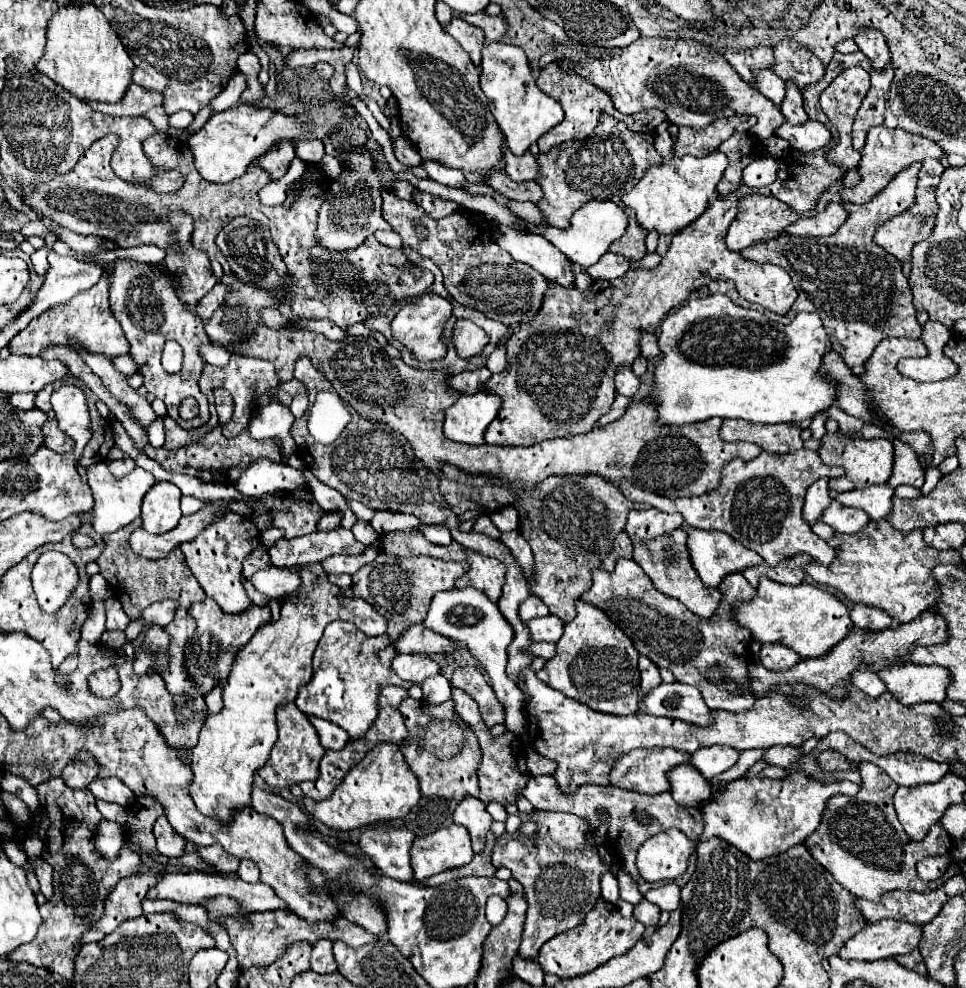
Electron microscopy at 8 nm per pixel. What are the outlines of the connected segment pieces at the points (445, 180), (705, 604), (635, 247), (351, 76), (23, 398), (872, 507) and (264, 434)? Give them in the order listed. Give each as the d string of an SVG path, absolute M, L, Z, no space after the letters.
M421 160L421 168L423 168L423 170L429 174L429 178L433 178L435 182L445 184L445 186L463 188L463 186L465 186L465 182L467 182L461 170L447 168L447 166L437 164L437 162L431 162L431 160Z
M683 528L673 530L673 534L667 534L665 538L659 538L657 542L649 542L649 546L633 546L633 558L645 570L645 574L651 578L651 582L655 584L659 592L681 600L693 614L701 618L709 618L719 606L721 592L717 588L705 586L689 562L689 556L685 550L685 530Z
M629 214L629 228L627 228L627 232L619 241L611 244L609 251L625 254L627 258L633 258L633 260L641 260L647 254L647 250L645 250L645 236L647 236L647 230L643 226L639 226L635 214Z
M350 62L346 65L346 76L347 76L347 83L348 86L355 91L357 96L359 97L362 93L362 82L359 74L358 67Z
M15 394L9 402L17 410L31 410L35 406L35 394Z
M869 486L867 490L851 490L837 494L837 502L851 508L865 510L871 518L887 518L893 508L895 490L885 486Z
M269 402L265 406L259 406L253 414L253 418L249 420L249 436L255 440L263 440L263 438L281 438L283 442L283 450L285 454L293 454L295 452L295 442L289 436L289 430L295 422L295 416L291 412L289 406L281 404L281 402Z

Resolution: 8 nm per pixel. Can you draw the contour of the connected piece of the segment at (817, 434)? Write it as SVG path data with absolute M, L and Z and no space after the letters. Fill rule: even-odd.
M823 412L817 414L817 418L813 418L811 422L811 430L813 430L813 438L823 438L825 436L825 422L827 422L827 416Z

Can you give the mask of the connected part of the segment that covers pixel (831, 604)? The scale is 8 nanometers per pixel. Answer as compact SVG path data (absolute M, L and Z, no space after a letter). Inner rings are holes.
M759 578L757 594L751 600L737 602L733 608L733 620L747 628L753 640L757 640L761 646L779 642L787 648L793 648L801 658L827 654L831 646L843 640L843 636L853 628L847 606L833 594L809 584L787 586L769 578Z

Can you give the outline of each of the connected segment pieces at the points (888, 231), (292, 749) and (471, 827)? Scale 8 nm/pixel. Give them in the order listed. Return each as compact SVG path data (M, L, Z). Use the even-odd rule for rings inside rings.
M925 158L925 168L919 174L919 184L917 184L917 194L915 194L915 204L911 208L907 208L903 214L897 214L893 218L889 218L885 224L881 224L873 236L873 242L877 246L881 246L887 254L895 256L899 262L909 262L911 258L911 250L917 242L929 238L929 234L933 232L935 226L935 214L937 214L937 202L935 202L935 188L939 184L941 172L945 170L943 164L939 160L933 158Z
M285 704L277 708L277 730L279 730L279 740L275 742L269 760L265 766L259 768L259 776L269 788L281 790L281 788L291 788L295 784L307 782L307 780L317 780L319 776L319 760L325 754L325 748L319 742L319 736L315 728L311 726L309 718L297 710L297 706Z
M469 796L469 798L461 800L459 806L455 808L453 820L455 820L455 824L461 824L469 830L473 850L481 852L485 848L485 836L491 830L491 822L493 822L485 804L479 798Z

